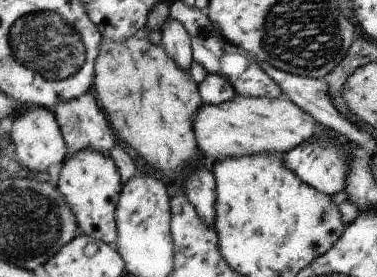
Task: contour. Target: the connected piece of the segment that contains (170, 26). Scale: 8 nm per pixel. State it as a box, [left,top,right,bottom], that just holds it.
[161,16,193,70]

